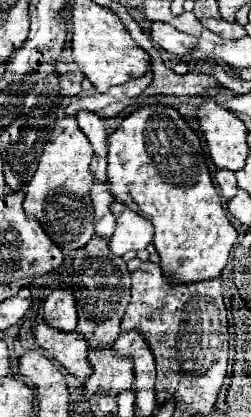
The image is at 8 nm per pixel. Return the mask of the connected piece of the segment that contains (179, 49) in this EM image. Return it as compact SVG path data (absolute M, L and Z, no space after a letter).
M159 22L151 24L151 38L159 48L173 54L187 54L189 48L195 46L195 40L191 40L187 34L181 34L169 24L159 24Z

